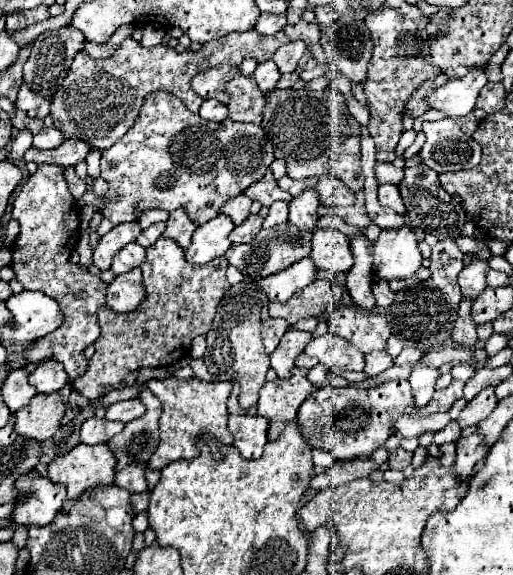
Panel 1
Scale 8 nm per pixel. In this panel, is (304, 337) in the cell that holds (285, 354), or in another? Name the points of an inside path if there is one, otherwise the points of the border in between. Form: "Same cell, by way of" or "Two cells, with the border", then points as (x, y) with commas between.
Same cell, by way of (294, 347)

